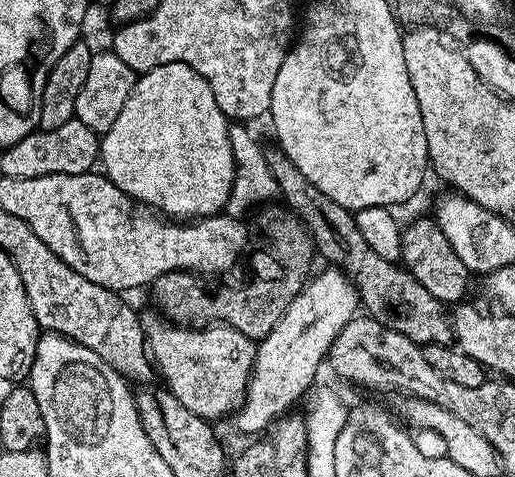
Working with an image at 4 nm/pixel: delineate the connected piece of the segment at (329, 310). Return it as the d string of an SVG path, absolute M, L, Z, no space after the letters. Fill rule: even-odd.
M326 267L323 273L317 273L315 272L307 280L296 295L296 299L292 299L288 311L284 311L284 319L280 319L280 323L276 323L276 327L272 327L272 331L263 341L257 342L258 354L256 363L252 367L250 382L246 388L246 397L240 408L235 409L232 414L232 422L234 421L235 427L242 433L258 435L269 430L279 418L293 410L290 408L298 400L301 402L311 392L312 386L315 384L315 382L313 383L314 376L317 375L318 368L327 360L336 335L340 335L340 331L344 331L346 324L353 321L359 312L358 289L351 278L347 277L341 269L333 267Z

